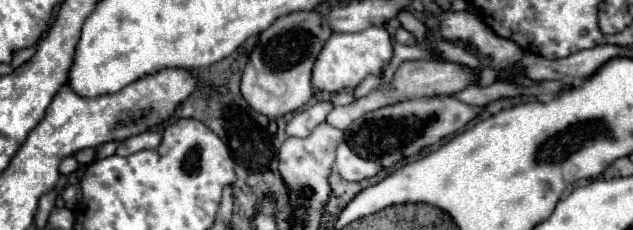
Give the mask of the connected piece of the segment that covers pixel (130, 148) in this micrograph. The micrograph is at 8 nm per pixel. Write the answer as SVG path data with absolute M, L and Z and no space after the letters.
M144 132L144 134L138 134L138 136L132 136L130 140L124 140L116 154L118 156L130 156L130 154L136 154L140 150L154 150L158 148L162 142L162 136L158 132Z

